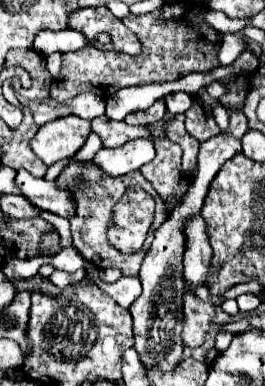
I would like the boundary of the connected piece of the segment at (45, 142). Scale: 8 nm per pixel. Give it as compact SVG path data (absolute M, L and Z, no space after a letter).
M65 116L41 126L35 138L31 140L31 148L43 160L43 164L51 166L57 160L71 158L85 144L89 134L91 134L89 120Z

